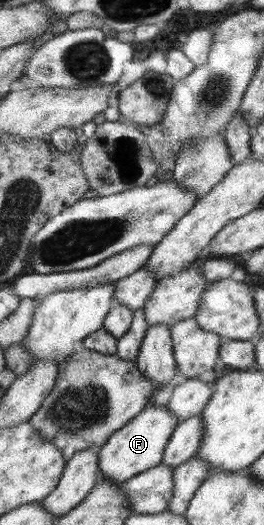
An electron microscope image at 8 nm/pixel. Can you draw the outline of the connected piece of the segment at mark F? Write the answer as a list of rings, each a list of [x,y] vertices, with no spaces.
[[[150,401],[147,406],[131,419],[122,429],[116,430],[104,445],[100,446],[98,454],[98,468],[102,475],[122,484],[126,480],[158,466],[163,462],[163,451],[170,439],[179,419],[169,410],[169,407],[156,406]]]

